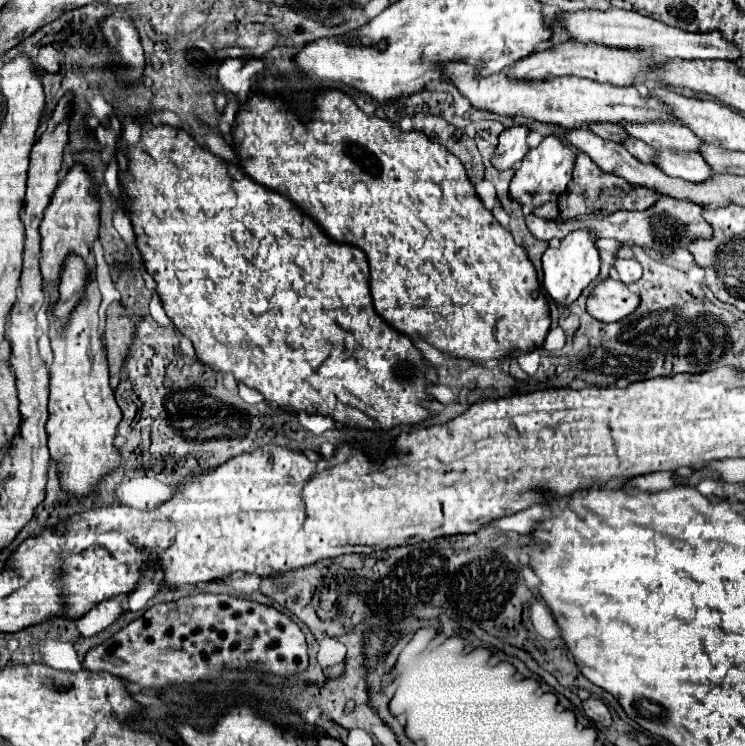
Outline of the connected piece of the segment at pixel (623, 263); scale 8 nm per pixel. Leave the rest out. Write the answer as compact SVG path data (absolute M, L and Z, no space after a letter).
M617 258L615 268L617 268L619 276L621 276L621 282L625 282L625 284L637 282L641 278L641 264L635 258L629 258L629 260Z

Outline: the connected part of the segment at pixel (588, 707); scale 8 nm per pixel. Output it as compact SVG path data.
M597 698L585 700L585 702L583 702L583 710L585 710L587 718L593 720L595 724L601 724L601 726L609 728L611 722L613 722L613 720L611 720L611 710L609 710L601 700L597 700Z

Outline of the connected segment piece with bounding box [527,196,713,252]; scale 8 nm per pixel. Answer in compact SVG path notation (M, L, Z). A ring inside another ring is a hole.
M661 196L647 210L617 210L613 214L589 214L589 216L579 216L579 218L573 218L567 222L545 220L545 218L539 218L535 214L527 214L527 228L531 230L531 234L535 238L547 240L547 242L557 240L557 238L565 238L569 232L573 232L577 228L589 228L599 238L615 238L623 244L637 244L637 246L651 248L657 252L673 250L677 246L689 248L687 244L691 244L693 240L699 240L699 238L709 240L713 236L713 228L703 218L703 208L699 204L689 202L689 200L677 200L671 196Z

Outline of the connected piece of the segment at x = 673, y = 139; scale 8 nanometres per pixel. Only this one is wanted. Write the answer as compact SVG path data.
M623 124L623 128L633 136L653 146L655 150L679 150L679 152L699 152L705 144L691 128L681 124Z

